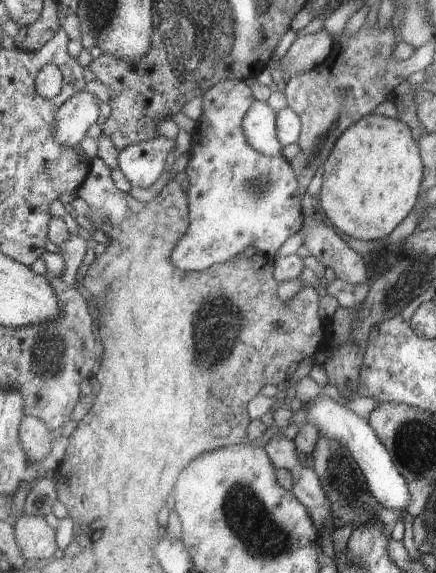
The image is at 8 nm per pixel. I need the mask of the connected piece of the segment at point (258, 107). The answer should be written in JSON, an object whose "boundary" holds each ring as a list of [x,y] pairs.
{"boundary":[[[255,100],[244,117],[243,130],[248,145],[268,157],[282,157],[283,145],[276,137],[276,115],[266,102]]]}

